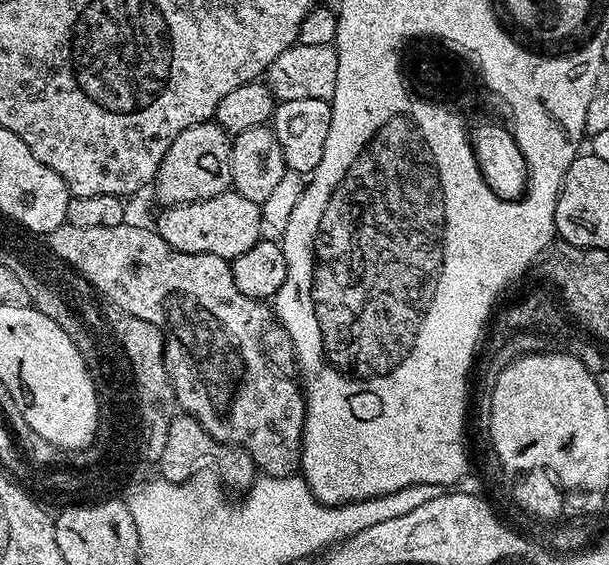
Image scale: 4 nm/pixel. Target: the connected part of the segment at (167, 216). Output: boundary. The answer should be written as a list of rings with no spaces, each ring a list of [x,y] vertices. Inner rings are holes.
[[[233,188],[213,196],[209,200],[190,202],[184,206],[172,206],[162,211],[157,233],[174,250],[190,254],[221,256],[228,260],[249,252],[253,244],[261,241],[263,234],[263,212],[260,203],[245,200]]]

